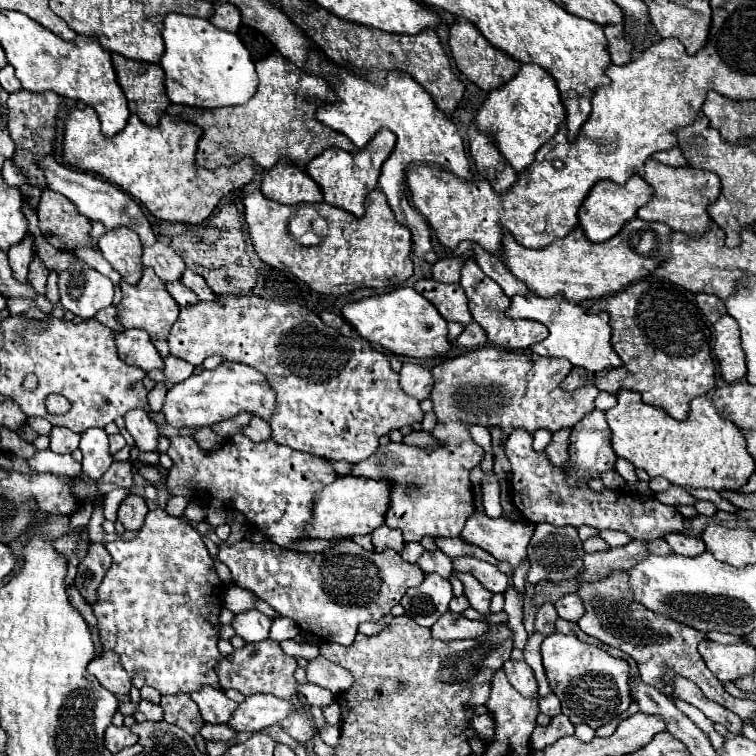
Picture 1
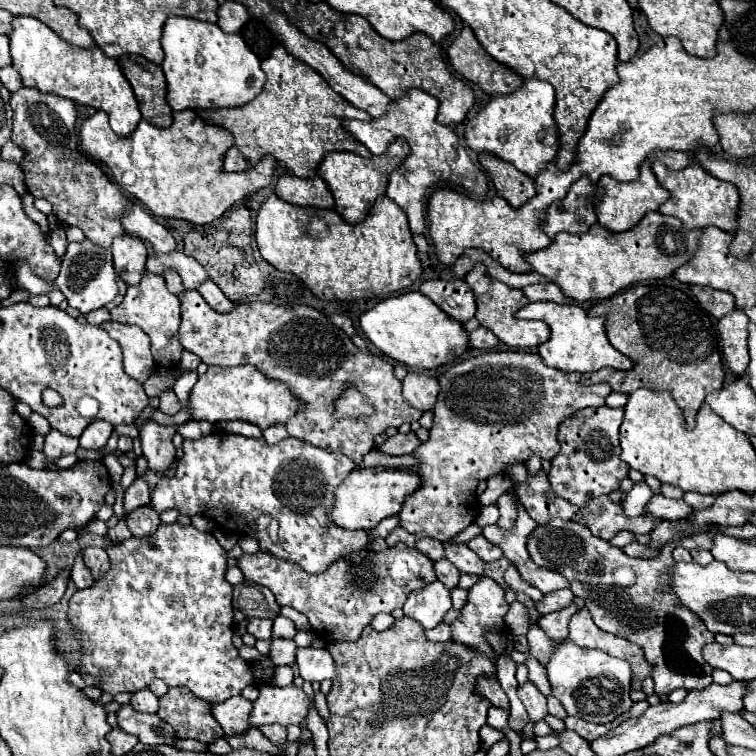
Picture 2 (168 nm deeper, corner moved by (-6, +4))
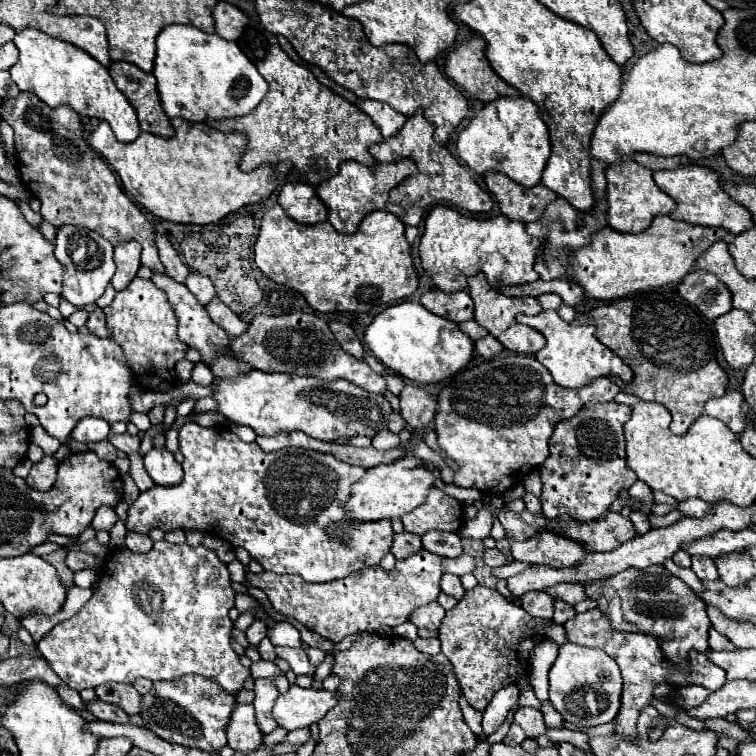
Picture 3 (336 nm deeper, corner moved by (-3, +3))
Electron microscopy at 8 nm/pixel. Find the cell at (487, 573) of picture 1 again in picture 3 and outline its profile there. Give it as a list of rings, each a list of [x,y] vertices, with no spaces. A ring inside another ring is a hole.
[[[433,530],[427,532],[423,538],[423,548],[427,552],[439,554],[439,556],[447,556],[447,558],[457,558],[463,554],[463,544],[461,544],[461,536],[455,532],[443,532],[443,530]]]

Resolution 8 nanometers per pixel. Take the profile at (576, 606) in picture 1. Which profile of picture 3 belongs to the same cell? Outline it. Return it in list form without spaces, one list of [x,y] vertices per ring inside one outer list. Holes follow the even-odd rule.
[[[527,592],[521,596],[521,606],[533,618],[553,618],[553,598],[547,592]]]

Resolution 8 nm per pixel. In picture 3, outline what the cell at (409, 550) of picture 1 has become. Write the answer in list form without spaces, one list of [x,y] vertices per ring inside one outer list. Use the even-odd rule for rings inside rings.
[[[461,554],[459,558],[443,558],[441,566],[443,566],[445,572],[463,576],[463,574],[467,574],[467,572],[471,572],[475,568],[475,560],[469,554]]]

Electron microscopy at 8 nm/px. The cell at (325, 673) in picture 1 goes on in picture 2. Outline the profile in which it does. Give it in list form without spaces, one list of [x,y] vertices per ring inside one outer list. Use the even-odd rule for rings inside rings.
[[[299,647],[296,653],[299,675],[310,683],[333,679],[336,675],[336,665],[327,649]]]

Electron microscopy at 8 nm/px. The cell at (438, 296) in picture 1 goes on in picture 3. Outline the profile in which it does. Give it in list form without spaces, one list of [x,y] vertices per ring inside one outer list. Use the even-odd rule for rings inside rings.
[[[433,288],[421,296],[421,304],[429,312],[443,316],[455,324],[461,324],[461,322],[473,318],[473,300],[467,290],[449,294],[439,288]]]

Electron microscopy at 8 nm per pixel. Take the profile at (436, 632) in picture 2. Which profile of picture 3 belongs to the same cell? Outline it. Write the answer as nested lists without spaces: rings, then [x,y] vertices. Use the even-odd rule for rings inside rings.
[[[415,638],[413,644],[419,652],[425,652],[425,654],[439,654],[441,652],[439,638]]]

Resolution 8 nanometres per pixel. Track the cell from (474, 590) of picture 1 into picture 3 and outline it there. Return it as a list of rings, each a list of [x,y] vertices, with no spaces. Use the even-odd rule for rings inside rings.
[[[479,584],[473,590],[467,590],[465,596],[457,602],[457,606],[445,614],[445,618],[439,626],[437,638],[441,640],[441,652],[449,658],[449,662],[455,668],[463,696],[475,710],[483,712],[497,690],[501,690],[509,684],[515,684],[519,674],[527,670],[529,652],[547,636],[543,632],[543,620],[537,620],[537,618],[525,614],[525,610],[521,606],[507,602],[495,588],[487,588],[487,586]]]

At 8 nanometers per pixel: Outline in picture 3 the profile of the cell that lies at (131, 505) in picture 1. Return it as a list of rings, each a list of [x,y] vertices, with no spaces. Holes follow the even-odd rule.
[[[127,532],[125,546],[127,546],[131,552],[147,552],[147,550],[153,546],[153,540],[149,538],[149,534],[141,534],[141,532]]]

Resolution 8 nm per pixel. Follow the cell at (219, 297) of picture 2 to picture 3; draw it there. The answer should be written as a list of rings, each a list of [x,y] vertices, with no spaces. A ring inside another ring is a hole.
[[[215,296],[205,308],[207,308],[211,320],[213,320],[215,324],[219,324],[219,326],[221,326],[225,332],[229,332],[231,336],[239,336],[241,332],[245,332],[247,324],[245,324],[233,310],[229,310],[217,296]]]

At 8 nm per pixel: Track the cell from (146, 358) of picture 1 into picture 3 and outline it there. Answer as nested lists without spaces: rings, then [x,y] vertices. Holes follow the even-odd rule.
[[[95,310],[95,312],[89,314],[87,328],[89,328],[89,332],[93,332],[93,334],[99,336],[99,338],[109,338],[109,336],[111,336],[111,332],[109,332],[109,328],[107,328],[107,322],[105,322],[103,310]]]

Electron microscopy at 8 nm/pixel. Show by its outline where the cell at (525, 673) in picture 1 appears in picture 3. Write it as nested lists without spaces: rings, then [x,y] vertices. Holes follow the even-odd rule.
[[[525,706],[525,708],[519,708],[513,716],[513,722],[519,724],[527,738],[537,738],[541,734],[545,734],[545,722],[543,722],[543,714],[541,710],[537,708],[531,708],[531,706]]]

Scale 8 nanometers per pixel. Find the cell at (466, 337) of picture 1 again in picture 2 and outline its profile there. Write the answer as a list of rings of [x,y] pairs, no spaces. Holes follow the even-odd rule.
[[[478,327],[476,331],[470,333],[470,347],[474,347],[474,349],[490,351],[490,349],[496,349],[498,345],[500,345],[498,337],[486,327]]]

